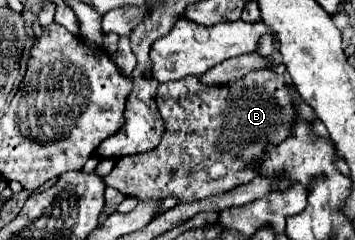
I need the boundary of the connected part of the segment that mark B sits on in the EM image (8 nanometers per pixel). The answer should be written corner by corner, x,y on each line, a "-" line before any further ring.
260,69
256,73
246,75
244,79
232,81
230,85
222,85
222,87
206,89
198,81
200,81
198,77
184,77
180,81
158,87
156,105
164,119
166,133
156,149
118,159
112,173
104,177
104,183
108,187
118,189
126,197
134,195
138,201
176,197
178,203
186,203
186,201
198,201
204,197
220,195
238,185
250,183
258,175
258,169
252,169
246,165
258,159
262,151
266,149
266,145
280,143
290,135
292,121
296,115
292,95
290,95
290,89
284,85
282,77
278,77
270,69

